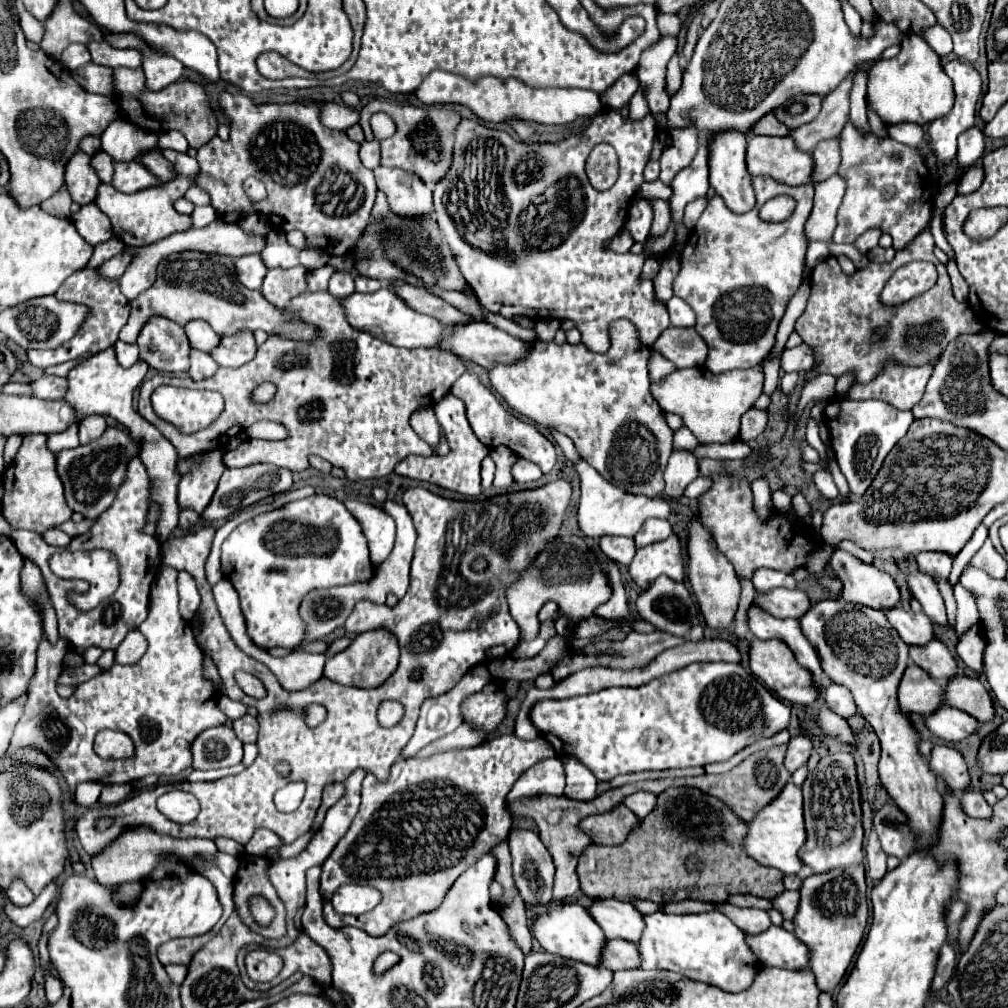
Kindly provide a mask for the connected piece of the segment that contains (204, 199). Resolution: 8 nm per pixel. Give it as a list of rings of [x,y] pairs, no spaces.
[[[191,186],[185,194],[187,200],[191,200],[195,206],[201,206],[201,204],[209,204],[209,194],[205,194],[205,190],[201,190],[199,186]]]

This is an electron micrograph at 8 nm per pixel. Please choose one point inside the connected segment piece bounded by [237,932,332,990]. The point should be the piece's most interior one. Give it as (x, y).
(305, 956)

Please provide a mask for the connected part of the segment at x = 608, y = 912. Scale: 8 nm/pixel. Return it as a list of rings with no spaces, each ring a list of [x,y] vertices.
[[[595,902],[589,914],[603,928],[607,938],[621,938],[637,944],[645,928],[641,912],[627,902]]]

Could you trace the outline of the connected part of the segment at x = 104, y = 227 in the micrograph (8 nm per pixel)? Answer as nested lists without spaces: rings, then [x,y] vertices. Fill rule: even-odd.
[[[93,204],[83,206],[71,218],[73,218],[79,234],[83,236],[83,240],[87,240],[91,246],[97,246],[97,244],[113,238],[109,218],[105,218],[101,212],[97,212],[97,208]]]

